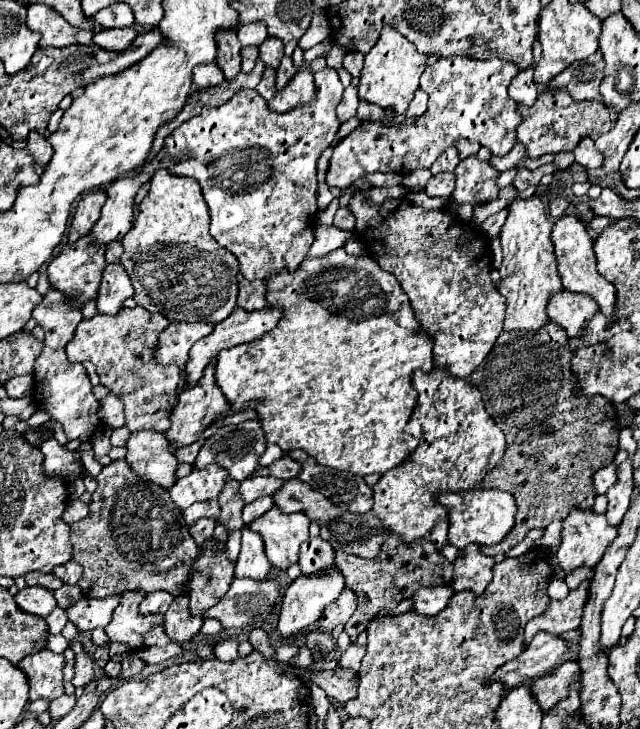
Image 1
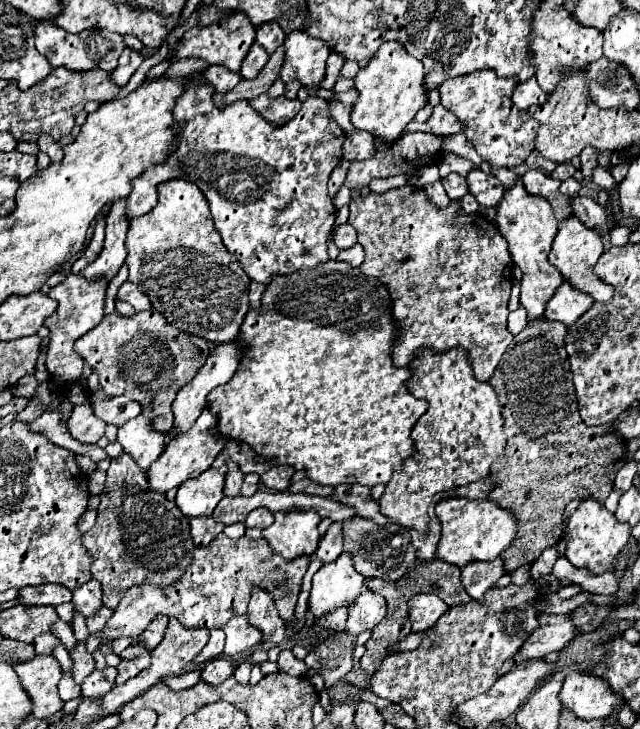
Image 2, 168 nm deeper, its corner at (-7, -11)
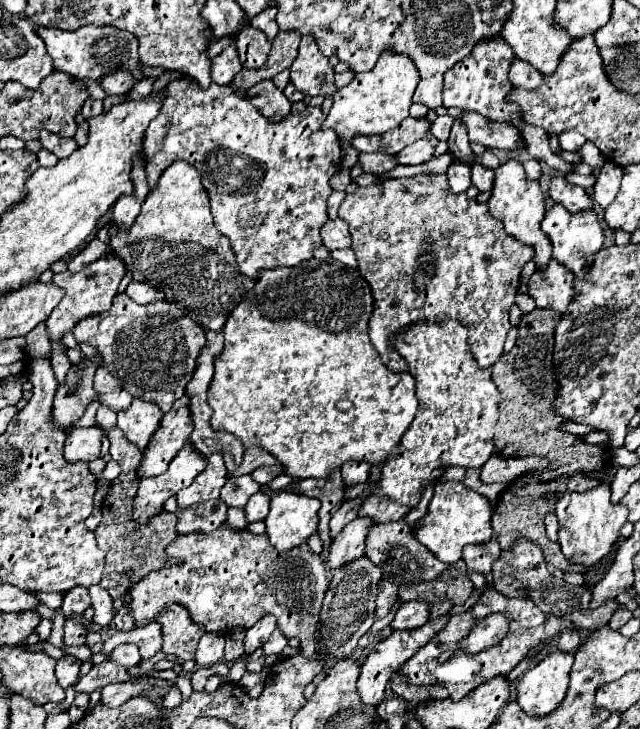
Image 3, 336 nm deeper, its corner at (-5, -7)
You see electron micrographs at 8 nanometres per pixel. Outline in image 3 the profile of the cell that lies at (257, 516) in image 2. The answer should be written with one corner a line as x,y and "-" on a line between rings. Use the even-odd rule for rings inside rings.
262,491
254,493
248,499
246,507
244,507
248,523
252,523
252,521
264,521
266,515
268,515
268,507
270,507
270,495
268,493
262,493

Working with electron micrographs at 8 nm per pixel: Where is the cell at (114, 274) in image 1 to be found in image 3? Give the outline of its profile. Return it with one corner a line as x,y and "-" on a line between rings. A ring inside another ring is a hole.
130,281
130,285
126,287
126,295
140,305
154,303
160,297
160,293
154,287
150,287
148,283
138,283
138,281

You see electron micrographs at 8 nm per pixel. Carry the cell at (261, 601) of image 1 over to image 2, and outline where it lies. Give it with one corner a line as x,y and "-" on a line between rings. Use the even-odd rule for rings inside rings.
246,615
232,617
232,619
226,623
224,633
226,633
224,655
230,655
230,657
254,649
254,647
260,643
260,639
262,639
262,633
248,623

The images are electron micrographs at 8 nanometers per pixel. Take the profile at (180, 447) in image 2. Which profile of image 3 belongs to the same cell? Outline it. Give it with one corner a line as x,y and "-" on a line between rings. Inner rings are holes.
190,441
184,443
184,447
176,453
172,463
168,465
166,473
140,479
132,517
146,523
152,515
156,515
156,511
162,509
164,501
170,495
188,487
194,481
194,477
200,471
204,471
204,467
206,467
206,457
200,455
200,451
196,451

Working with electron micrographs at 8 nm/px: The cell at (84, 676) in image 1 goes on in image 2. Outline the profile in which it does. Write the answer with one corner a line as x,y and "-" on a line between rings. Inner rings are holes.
76,643
76,647
70,651
70,659
74,681
82,683
94,671
94,657
86,651
86,643

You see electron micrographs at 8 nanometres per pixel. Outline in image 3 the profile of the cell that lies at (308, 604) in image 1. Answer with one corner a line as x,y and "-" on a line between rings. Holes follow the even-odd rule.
360,517
342,529
342,533
332,541
332,547
326,559
330,571
336,571
348,565
350,561
358,559
360,555
364,555
364,539
370,525
372,521
368,517

